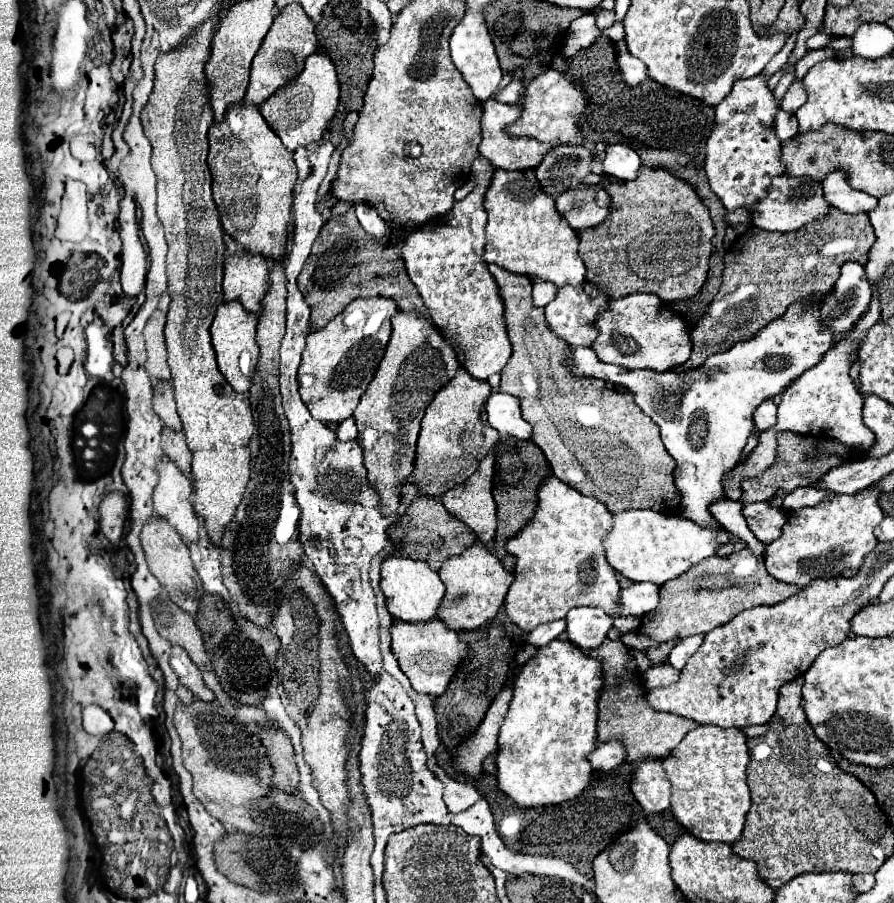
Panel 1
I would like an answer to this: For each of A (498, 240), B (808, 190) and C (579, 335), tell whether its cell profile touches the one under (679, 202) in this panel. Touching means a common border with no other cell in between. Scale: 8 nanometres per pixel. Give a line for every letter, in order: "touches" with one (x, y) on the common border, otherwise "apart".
A: touches (580, 256)
B: apart
C: touches (599, 288)

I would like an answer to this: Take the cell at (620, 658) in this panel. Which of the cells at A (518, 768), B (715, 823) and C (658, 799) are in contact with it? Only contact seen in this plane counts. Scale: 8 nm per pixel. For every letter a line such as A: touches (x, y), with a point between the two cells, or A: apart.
A: touches (599, 692)
B: touches (680, 741)
C: touches (650, 757)

